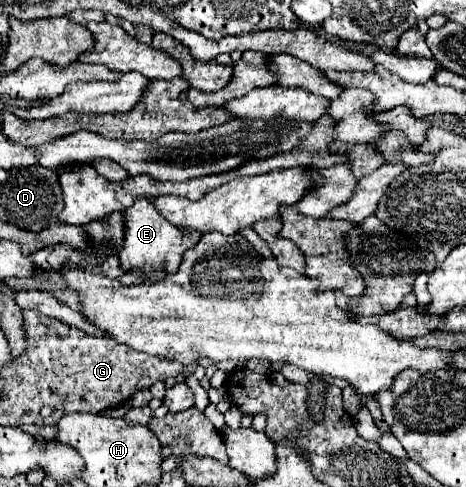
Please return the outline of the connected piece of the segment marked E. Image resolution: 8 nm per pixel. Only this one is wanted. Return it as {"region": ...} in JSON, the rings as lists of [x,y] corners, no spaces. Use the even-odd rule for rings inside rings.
{"region":[[[138,197],[132,207],[126,209],[126,235],[124,235],[124,247],[120,251],[120,267],[124,271],[130,271],[134,275],[140,275],[142,281],[152,281],[150,273],[162,273],[164,277],[174,275],[178,271],[182,253],[194,247],[198,243],[200,235],[196,231],[182,231],[174,227],[170,221],[166,221],[152,203],[148,203],[148,197]]]}

